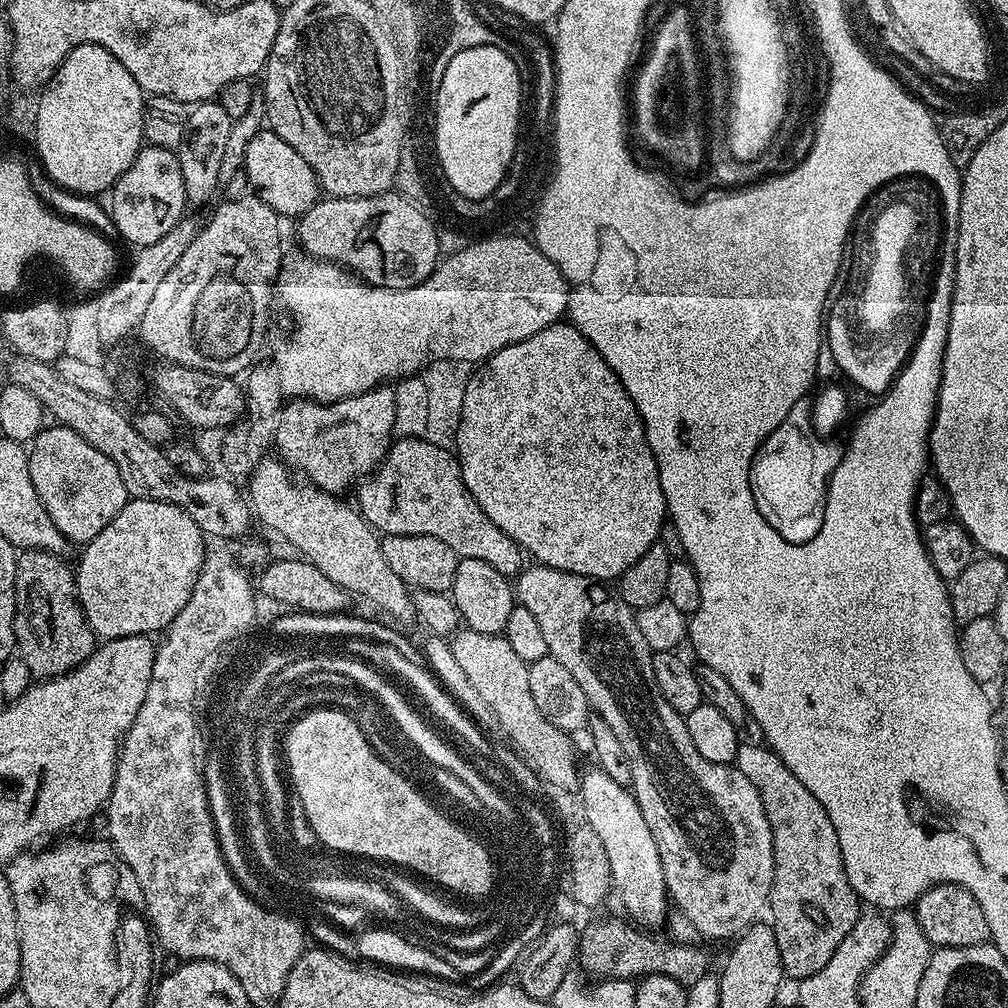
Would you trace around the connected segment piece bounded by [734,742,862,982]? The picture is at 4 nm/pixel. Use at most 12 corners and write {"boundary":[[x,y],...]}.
{"boundary":[[771,748],[734,767],[770,822],[785,977],[826,966],[862,915],[822,802]]}

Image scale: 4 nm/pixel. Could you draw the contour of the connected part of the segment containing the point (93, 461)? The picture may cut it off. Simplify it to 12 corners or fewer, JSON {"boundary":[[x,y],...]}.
{"boundary":[[45,427],[30,482],[69,542],[93,540],[130,497],[82,434]]}

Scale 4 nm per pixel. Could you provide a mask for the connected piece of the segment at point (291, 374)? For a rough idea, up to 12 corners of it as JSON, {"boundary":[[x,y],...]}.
{"boundary":[[514,234],[381,288],[307,254],[274,284],[288,398],[483,362],[567,313]]}

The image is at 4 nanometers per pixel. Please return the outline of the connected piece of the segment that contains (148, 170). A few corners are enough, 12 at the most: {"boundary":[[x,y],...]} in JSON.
{"boundary":[[153,144],[112,185],[112,223],[136,248],[188,204],[179,155]]}

